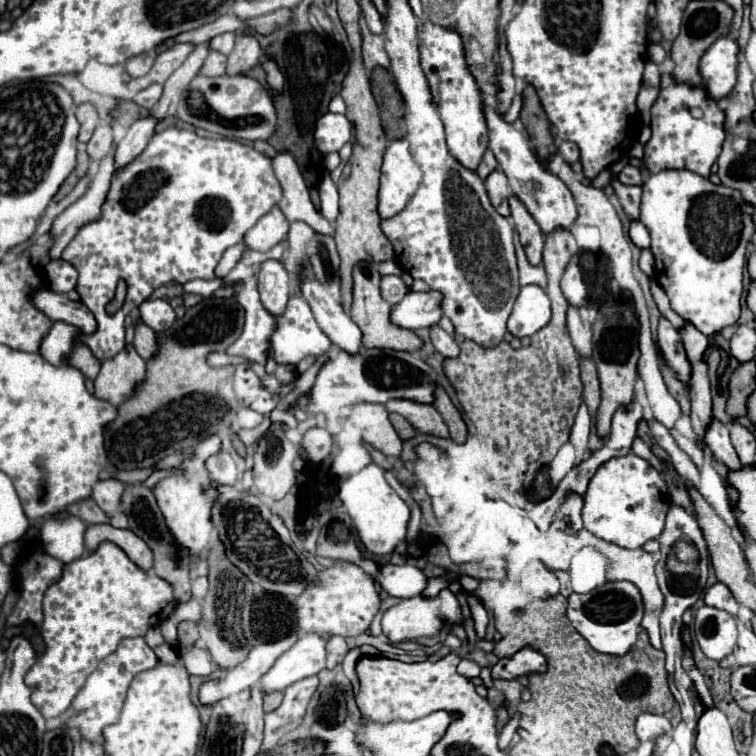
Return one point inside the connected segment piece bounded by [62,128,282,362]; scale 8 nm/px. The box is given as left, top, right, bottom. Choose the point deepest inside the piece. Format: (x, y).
(174, 211)

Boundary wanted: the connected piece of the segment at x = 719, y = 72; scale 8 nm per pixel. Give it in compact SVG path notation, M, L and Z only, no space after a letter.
M722 36L702 56L702 76L710 98L720 100L732 92L738 72L738 54L738 42L732 36Z

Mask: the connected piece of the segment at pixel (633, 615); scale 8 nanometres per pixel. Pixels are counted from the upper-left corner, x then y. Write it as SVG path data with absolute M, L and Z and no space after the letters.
M606 582L588 594L572 592L568 598L568 620L590 642L590 646L604 654L626 654L638 638L644 604L638 588L632 582Z

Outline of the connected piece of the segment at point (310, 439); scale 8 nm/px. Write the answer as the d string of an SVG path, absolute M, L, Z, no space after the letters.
M310 428L306 434L304 434L304 440L302 440L302 446L306 450L306 456L308 460L312 462L322 462L328 454L330 454L330 448L332 448L332 436L326 428Z

